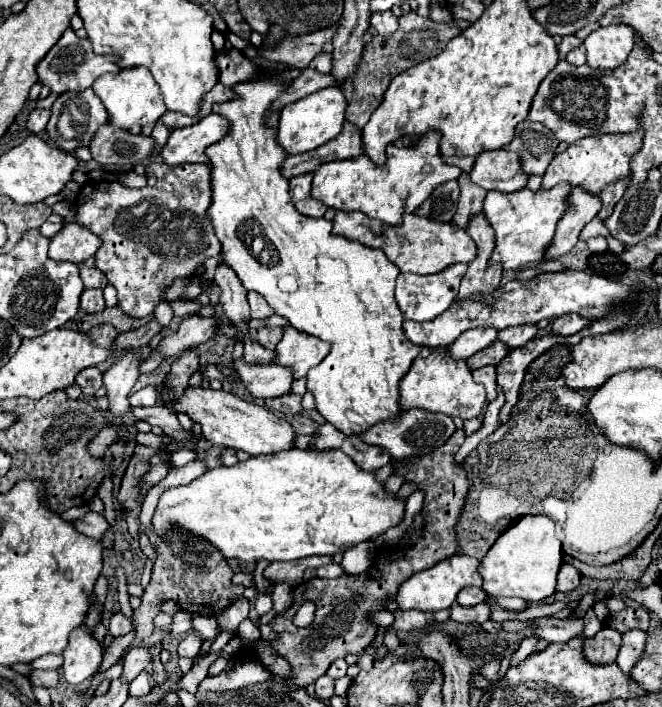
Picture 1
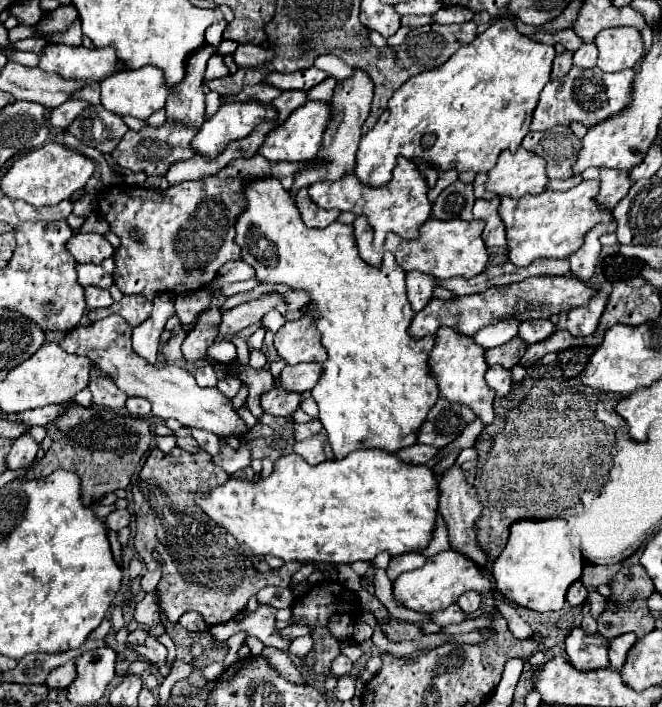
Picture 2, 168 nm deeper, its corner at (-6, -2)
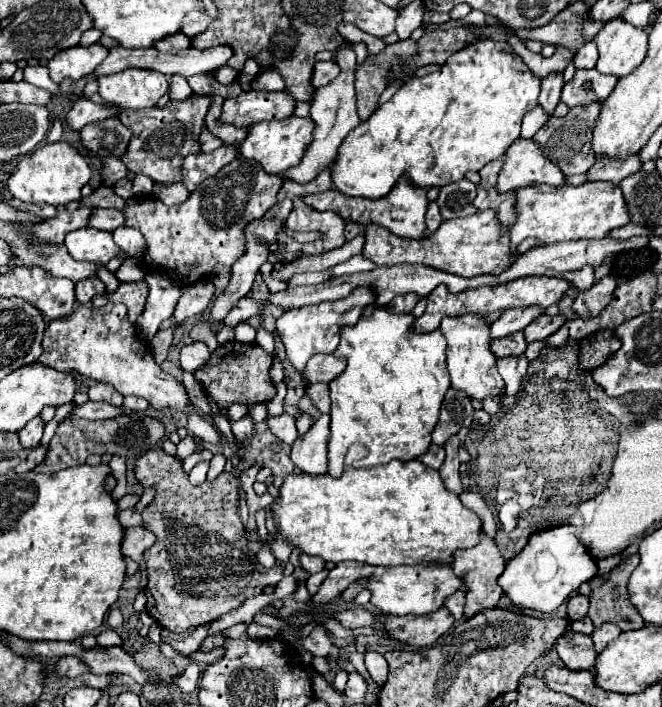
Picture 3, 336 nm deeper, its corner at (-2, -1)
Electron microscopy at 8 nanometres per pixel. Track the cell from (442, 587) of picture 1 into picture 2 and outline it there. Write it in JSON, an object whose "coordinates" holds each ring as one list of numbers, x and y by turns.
{"coordinates":[[453,549,427,557,427,563,421,569,401,573,393,583,395,599,401,605,413,611,425,611,425,613,435,613,453,605,459,599,459,595,463,595,469,589,479,593,491,593,491,579,471,559,465,559,465,555,457,555,457,551]]}

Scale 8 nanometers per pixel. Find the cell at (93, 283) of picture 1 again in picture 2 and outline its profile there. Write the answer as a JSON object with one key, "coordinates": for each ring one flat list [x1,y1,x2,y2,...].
{"coordinates":[[77,265,77,277,79,277,79,283,83,287,87,285,93,285,93,287,101,287,101,289,109,289,113,285,113,277,103,271,101,265]]}

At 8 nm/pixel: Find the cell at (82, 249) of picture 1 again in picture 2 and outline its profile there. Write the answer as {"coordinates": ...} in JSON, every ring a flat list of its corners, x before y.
{"coordinates":[[77,233,67,241,67,251,75,257,77,263,95,263,113,255,113,245,103,239,99,233]]}

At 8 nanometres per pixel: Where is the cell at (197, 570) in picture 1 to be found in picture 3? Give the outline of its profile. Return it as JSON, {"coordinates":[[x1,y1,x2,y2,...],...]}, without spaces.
{"coordinates":[[153,448,139,456,135,464,135,476,139,484,157,488,155,500,143,510,145,528,157,534,157,542,145,552,149,574,149,584,145,588,147,612,157,620,157,624,169,632,183,634,189,628,213,622,221,614,239,608,247,598,261,594,263,588,275,586,283,578,281,562,277,562,271,570,263,568,247,544,247,530,239,516,239,480,233,474,221,472,215,482,193,486,181,468,181,460,165,454,161,448]]}

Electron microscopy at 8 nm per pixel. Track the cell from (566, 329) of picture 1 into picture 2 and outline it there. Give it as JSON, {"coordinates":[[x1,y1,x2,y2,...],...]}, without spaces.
{"coordinates":[[597,293,587,307,571,309,567,315,567,331,577,337,579,335,593,335,597,329,599,317,605,309,605,303,607,303,605,293]]}

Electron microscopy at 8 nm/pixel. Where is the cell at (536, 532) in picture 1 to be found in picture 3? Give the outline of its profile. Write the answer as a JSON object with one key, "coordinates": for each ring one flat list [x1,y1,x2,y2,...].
{"coordinates":[[557,526,537,532,529,538,525,550,507,562,505,572,499,576,499,586,513,604,533,608,539,612,557,610,583,582,597,574,597,562,587,546,577,538,575,526]]}

